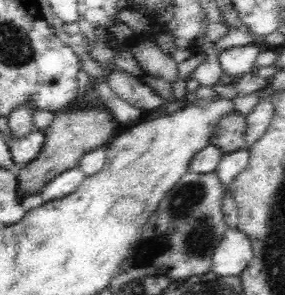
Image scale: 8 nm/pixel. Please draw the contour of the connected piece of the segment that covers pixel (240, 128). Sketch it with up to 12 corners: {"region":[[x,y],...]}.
{"region":[[228,114],[213,126],[210,144],[224,154],[249,149],[247,116]]}

